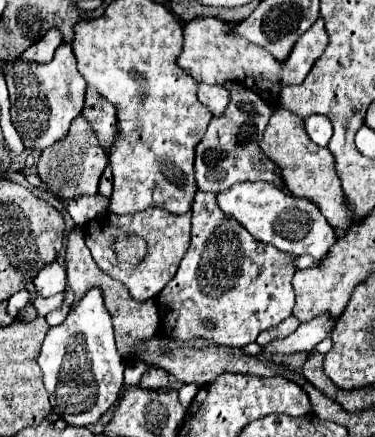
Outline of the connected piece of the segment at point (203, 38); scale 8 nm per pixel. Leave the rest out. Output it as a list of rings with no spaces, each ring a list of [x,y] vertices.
[[[198,17],[198,19],[192,19],[190,23],[186,23],[184,27],[184,49],[180,53],[180,67],[184,71],[188,71],[198,83],[208,83],[208,85],[216,85],[216,83],[222,83],[226,79],[238,79],[242,81],[242,85],[250,91],[254,91],[256,95],[260,95],[262,99],[266,99],[272,107],[276,103],[276,95],[280,93],[280,89],[284,85],[290,85],[290,83],[302,83],[304,77],[310,73],[312,65],[316,63],[316,59],[326,51],[328,47],[328,33],[326,33],[326,27],[324,27],[324,19],[318,19],[300,39],[298,43],[294,45],[292,49],[292,55],[284,61],[284,63],[278,63],[268,51],[264,51],[262,47],[246,41],[246,39],[232,39],[228,35],[228,29],[234,27],[234,23],[222,23],[214,17]]]

